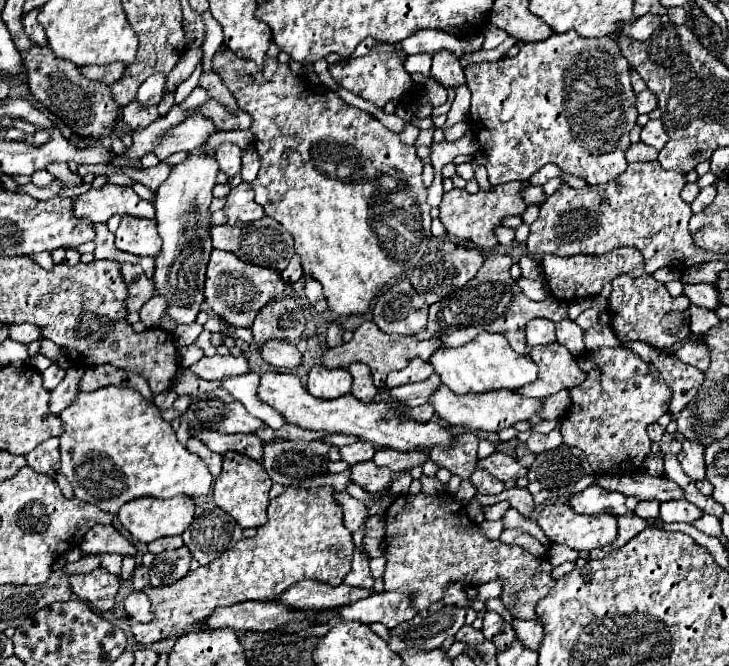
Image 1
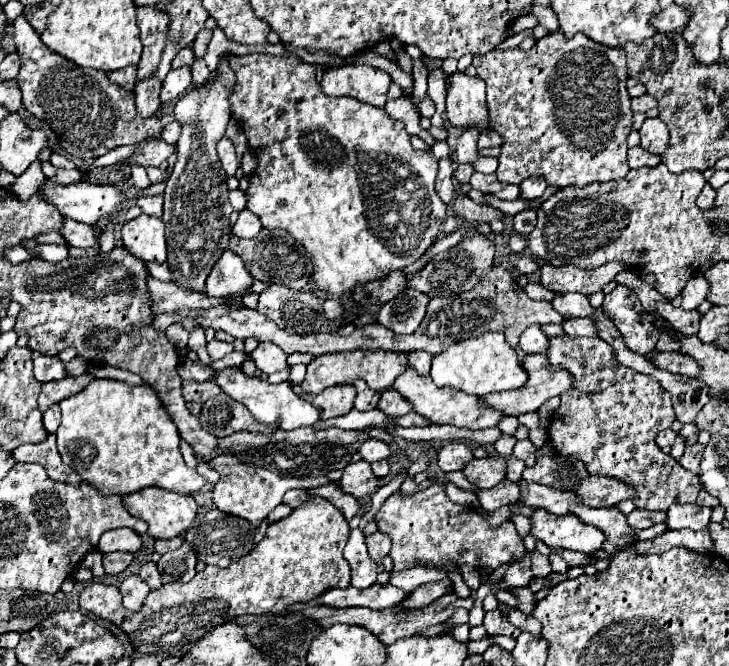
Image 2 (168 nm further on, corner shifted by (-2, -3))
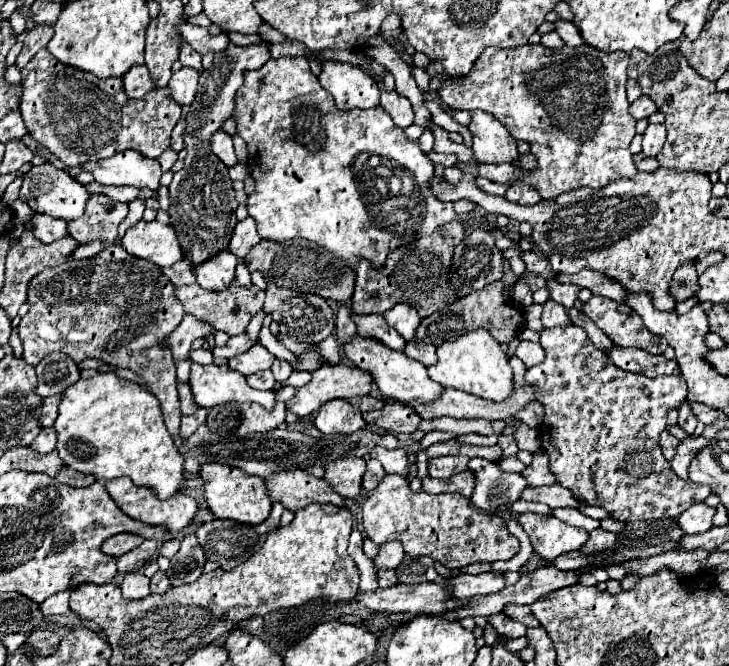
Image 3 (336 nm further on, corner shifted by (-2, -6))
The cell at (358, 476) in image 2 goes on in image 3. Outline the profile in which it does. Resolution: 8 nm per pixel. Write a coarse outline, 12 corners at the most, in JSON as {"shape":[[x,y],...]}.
{"shape":[[344,458],[326,466],[324,480],[342,496],[362,490],[364,458]]}

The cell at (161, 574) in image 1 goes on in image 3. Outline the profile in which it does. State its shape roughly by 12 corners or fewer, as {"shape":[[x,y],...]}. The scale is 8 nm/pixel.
{"shape":[[186,536],[166,570],[170,586],[198,580],[204,550]]}

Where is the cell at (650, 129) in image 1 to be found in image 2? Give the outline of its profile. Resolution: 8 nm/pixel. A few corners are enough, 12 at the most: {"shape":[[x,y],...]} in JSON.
{"shape":[[646,119],[640,145],[660,155],[668,145],[668,127]]}

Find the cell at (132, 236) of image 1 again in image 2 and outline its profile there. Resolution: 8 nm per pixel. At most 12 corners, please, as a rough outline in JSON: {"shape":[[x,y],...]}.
{"shape":[[142,213],[122,243],[146,263],[166,261],[162,219]]}

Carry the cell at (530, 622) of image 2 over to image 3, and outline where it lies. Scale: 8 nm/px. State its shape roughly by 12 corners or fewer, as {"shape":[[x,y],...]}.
{"shape":[[510,604],[504,614],[532,628],[540,622],[532,616],[530,606]]}

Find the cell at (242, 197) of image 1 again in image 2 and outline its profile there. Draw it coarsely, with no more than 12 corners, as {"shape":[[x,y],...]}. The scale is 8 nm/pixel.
{"shape":[[240,211],[232,233],[252,239],[262,229],[260,217]]}

